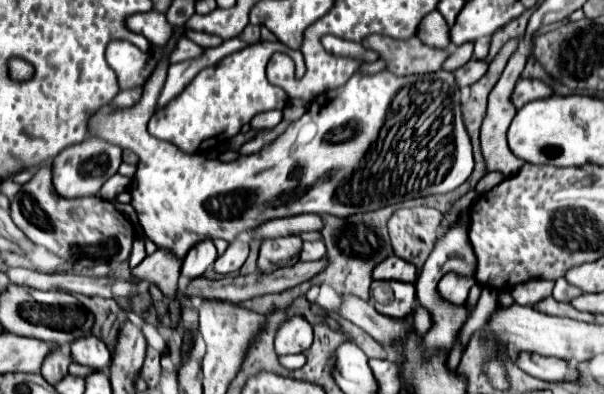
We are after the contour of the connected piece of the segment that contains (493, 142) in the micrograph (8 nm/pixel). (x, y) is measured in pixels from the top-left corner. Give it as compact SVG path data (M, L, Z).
M515 52L515 54L511 56L511 60L507 62L507 66L505 66L501 78L499 78L499 84L497 84L497 86L493 88L493 92L489 94L487 116L485 116L483 126L481 126L481 150L483 150L485 162L487 162L487 170L497 170L497 172L503 172L505 176L511 176L513 172L517 172L517 170L525 164L523 160L519 160L519 158L509 150L507 138L505 138L505 132L507 132L507 128L509 128L509 124L511 124L515 112L517 112L517 110L513 108L513 104L509 104L509 102L511 102L509 96L511 96L511 92L513 92L513 88L515 88L515 82L519 80L519 74L521 74L525 62L527 62L527 56L521 56L519 52Z

